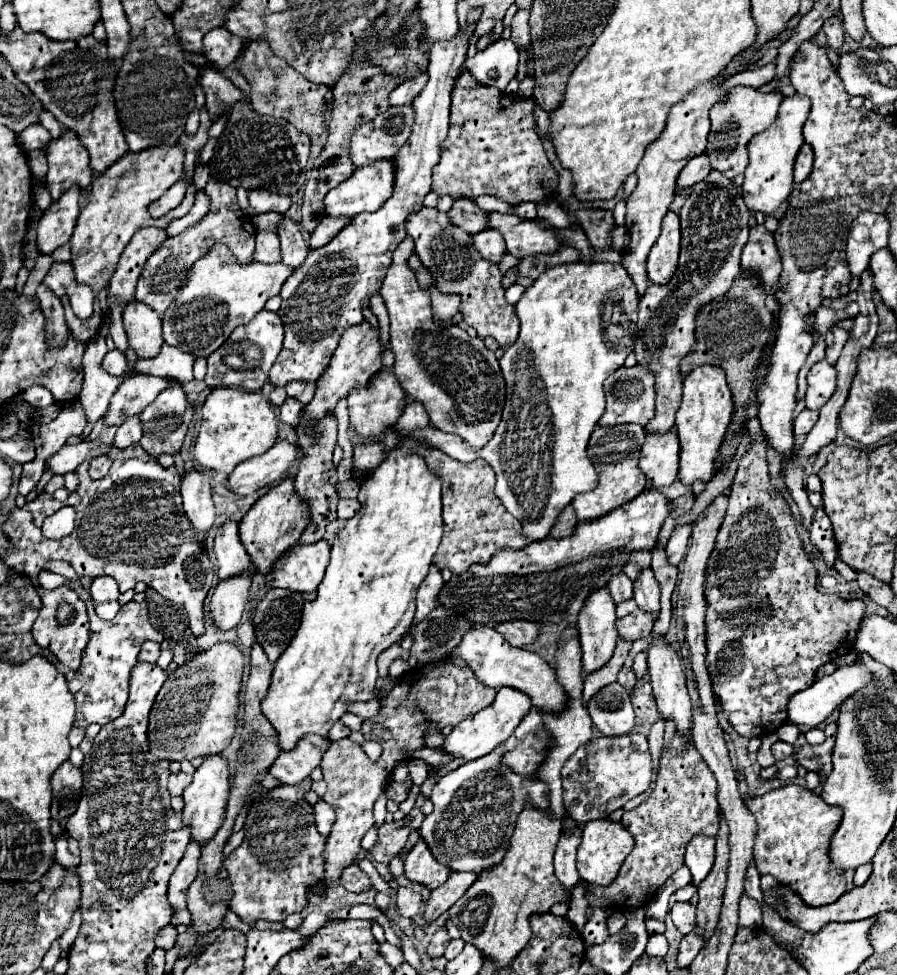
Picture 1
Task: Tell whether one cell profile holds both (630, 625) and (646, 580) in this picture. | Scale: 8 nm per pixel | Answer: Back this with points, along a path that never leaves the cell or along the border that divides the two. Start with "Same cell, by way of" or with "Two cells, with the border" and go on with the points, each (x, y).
Two cells, with the border (638, 609), (643, 609), (645, 612), (650, 612), (651, 616), (654, 617), (656, 621)

